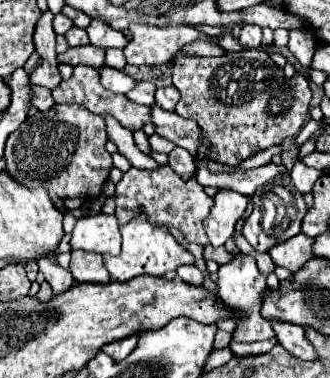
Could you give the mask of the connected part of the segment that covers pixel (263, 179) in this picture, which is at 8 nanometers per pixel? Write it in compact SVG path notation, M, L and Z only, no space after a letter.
M268 163L268 165L252 169L252 171L238 171L238 173L212 173L208 169L196 171L200 185L204 185L204 187L214 185L214 187L220 187L220 189L228 187L228 189L234 189L242 195L252 195L254 189L274 181L278 175L280 177L286 175L286 167L274 165L274 163Z

